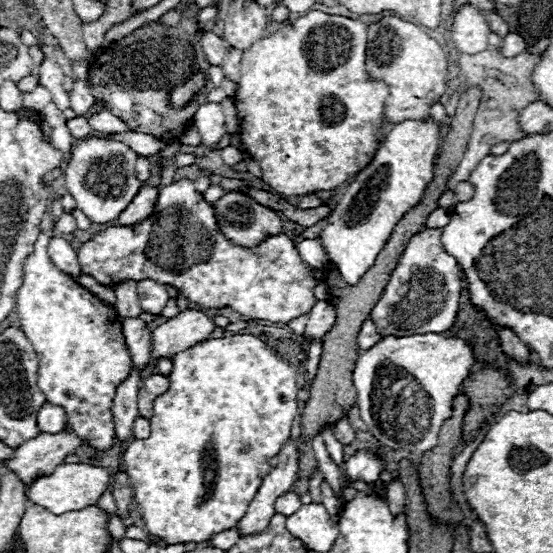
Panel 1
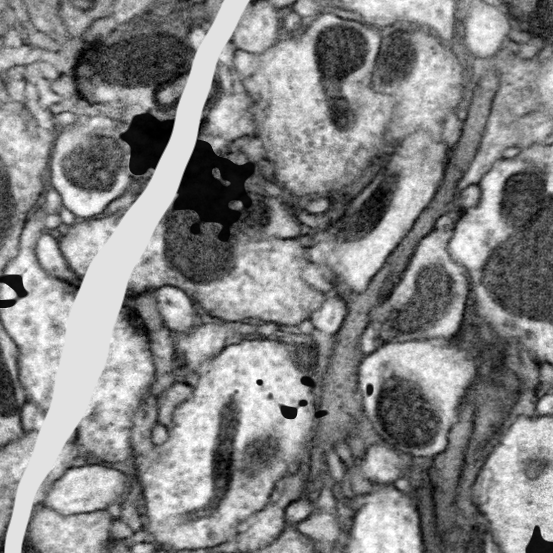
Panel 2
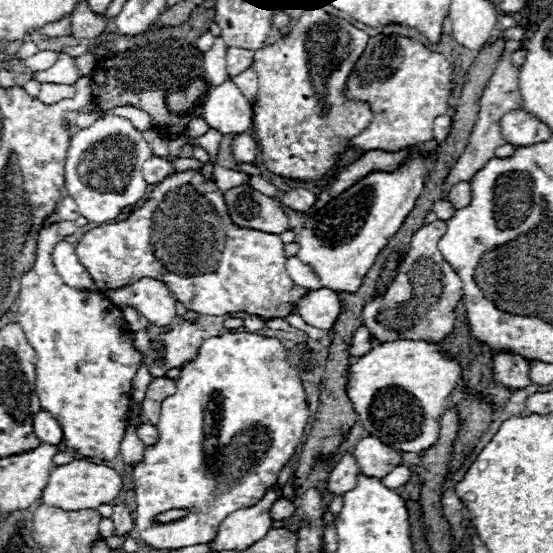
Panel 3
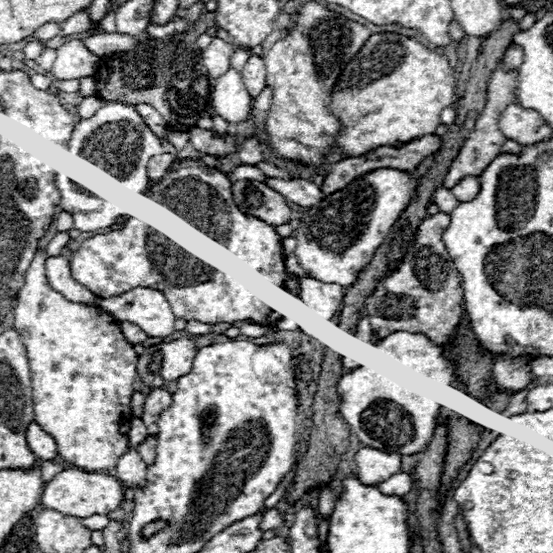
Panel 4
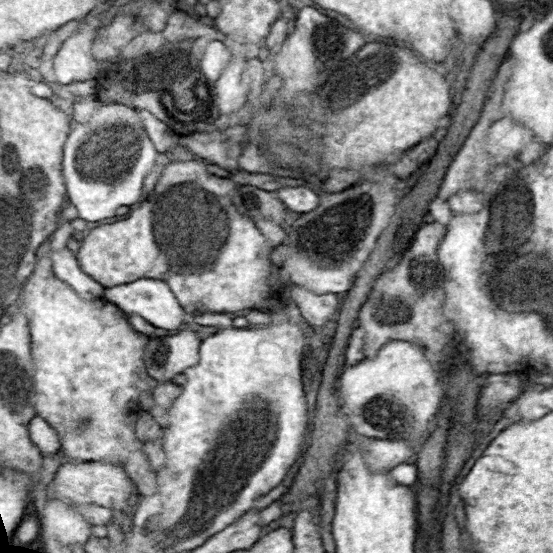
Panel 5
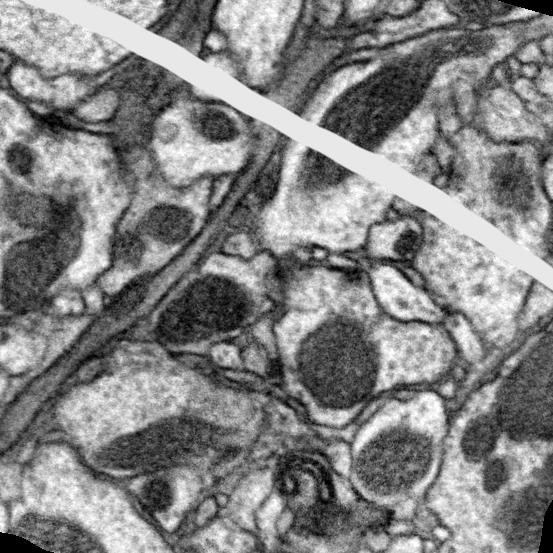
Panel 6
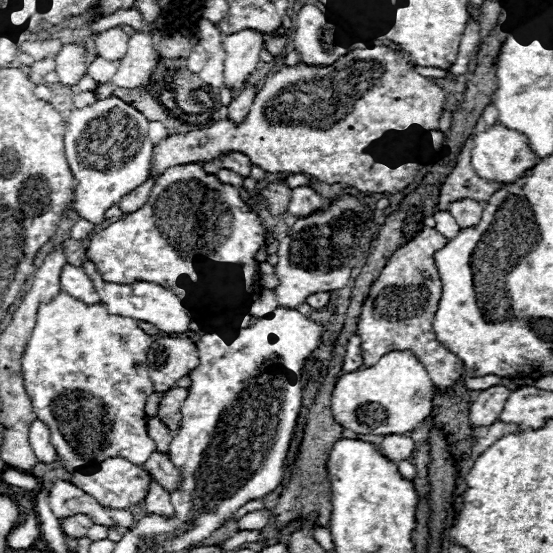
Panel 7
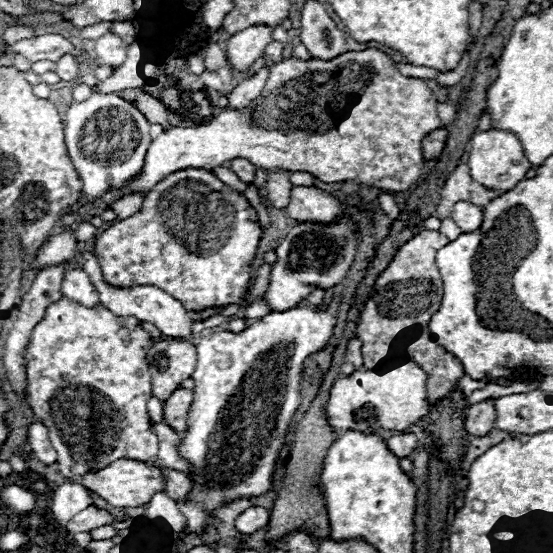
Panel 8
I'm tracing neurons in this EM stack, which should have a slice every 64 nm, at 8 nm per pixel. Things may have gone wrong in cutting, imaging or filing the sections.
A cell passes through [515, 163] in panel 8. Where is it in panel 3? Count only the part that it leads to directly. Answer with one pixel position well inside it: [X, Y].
[518, 128]

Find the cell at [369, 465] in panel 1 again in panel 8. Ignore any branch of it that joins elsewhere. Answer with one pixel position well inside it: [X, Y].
[403, 446]

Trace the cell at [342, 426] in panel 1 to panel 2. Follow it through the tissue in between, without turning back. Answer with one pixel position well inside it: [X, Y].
[357, 445]

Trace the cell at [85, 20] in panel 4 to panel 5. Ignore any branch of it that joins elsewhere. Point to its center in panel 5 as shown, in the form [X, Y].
[62, 35]

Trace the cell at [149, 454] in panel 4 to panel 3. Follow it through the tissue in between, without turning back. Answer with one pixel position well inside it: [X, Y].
[149, 434]

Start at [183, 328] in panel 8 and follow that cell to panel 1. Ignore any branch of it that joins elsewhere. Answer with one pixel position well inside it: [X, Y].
[153, 297]

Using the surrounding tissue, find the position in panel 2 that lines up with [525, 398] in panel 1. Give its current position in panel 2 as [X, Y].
[535, 401]

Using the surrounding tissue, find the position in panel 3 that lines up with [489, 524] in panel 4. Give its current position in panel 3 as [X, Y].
[491, 520]

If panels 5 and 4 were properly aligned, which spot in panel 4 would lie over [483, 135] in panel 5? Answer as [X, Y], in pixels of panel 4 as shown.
[487, 127]

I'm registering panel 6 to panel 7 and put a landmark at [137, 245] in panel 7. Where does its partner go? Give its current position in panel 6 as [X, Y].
[396, 355]

